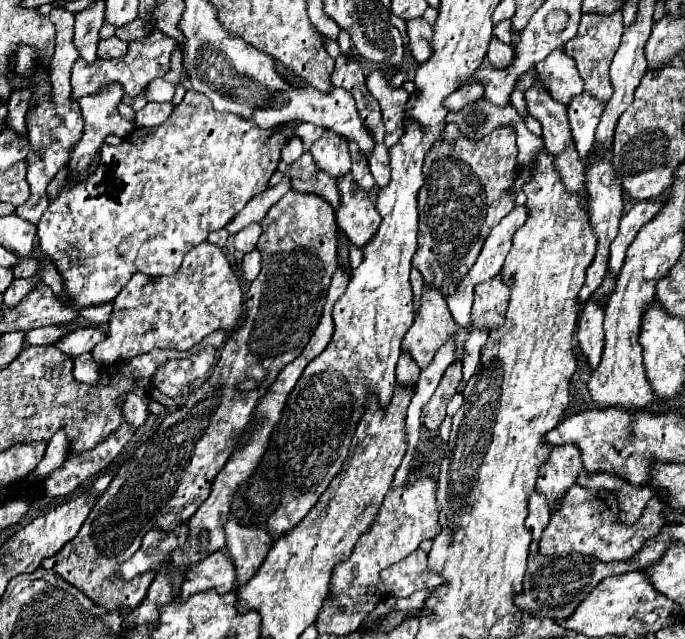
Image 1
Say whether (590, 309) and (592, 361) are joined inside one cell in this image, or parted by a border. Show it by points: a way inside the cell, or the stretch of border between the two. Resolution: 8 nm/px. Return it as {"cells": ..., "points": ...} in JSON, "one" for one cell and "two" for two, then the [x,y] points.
{"cells":"one","points":[[594,351]]}

